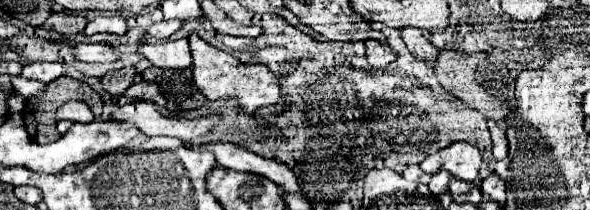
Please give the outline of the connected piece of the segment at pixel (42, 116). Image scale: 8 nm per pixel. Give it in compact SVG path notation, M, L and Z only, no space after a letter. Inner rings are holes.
M63 75L63 77L55 79L51 85L47 85L41 93L37 93L37 95L31 97L31 99L27 99L25 109L23 109L23 121L25 121L25 125L29 123L31 129L37 127L37 125L53 125L53 121L55 121L55 111L57 111L63 103L67 103L67 101L83 101L83 103L87 103L89 107L99 107L99 113L101 113L101 107L103 107L103 101L101 101L101 97L99 97L97 91L93 91L87 83L81 83L81 81L77 81L77 79L71 79L71 77L65 77L65 75Z

